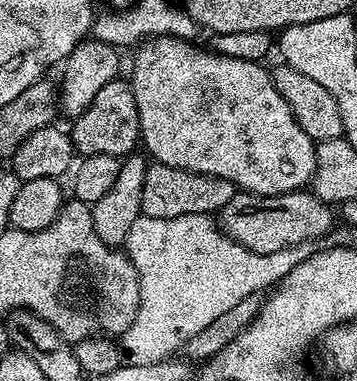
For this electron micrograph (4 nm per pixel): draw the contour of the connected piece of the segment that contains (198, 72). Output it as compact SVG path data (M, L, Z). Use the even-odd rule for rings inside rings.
M158 35L152 39L145 40L144 43L140 44L132 52L133 55L133 79L131 78L131 86L133 92L135 93L135 105L139 109L139 125L141 126L141 138L140 142L145 143L144 150L148 152L156 162L162 163L163 165L171 165L172 167L178 167L179 169L187 169L188 171L194 171L195 173L199 173L200 175L210 175L211 177L223 177L227 181L231 181L235 184L237 188L239 188L242 192L248 193L250 195L278 195L279 193L287 193L288 191L299 191L310 186L313 174L315 173L315 169L317 168L317 144L313 142L313 139L307 133L303 133L303 129L299 129L299 121L295 121L295 117L291 113L291 109L287 105L287 101L283 101L283 97L279 93L279 89L275 89L275 85L273 84L273 76L267 70L264 71L264 66L261 63L252 63L251 61L245 60L237 60L235 57L223 56L219 55L213 50L206 49L204 47L196 47L198 44L196 42L187 40L187 39L174 39L172 35Z

